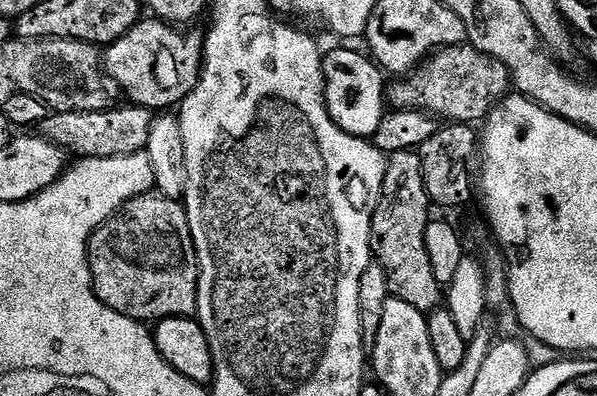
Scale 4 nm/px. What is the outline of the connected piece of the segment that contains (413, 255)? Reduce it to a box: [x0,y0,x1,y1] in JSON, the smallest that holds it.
[370,151,444,314]

